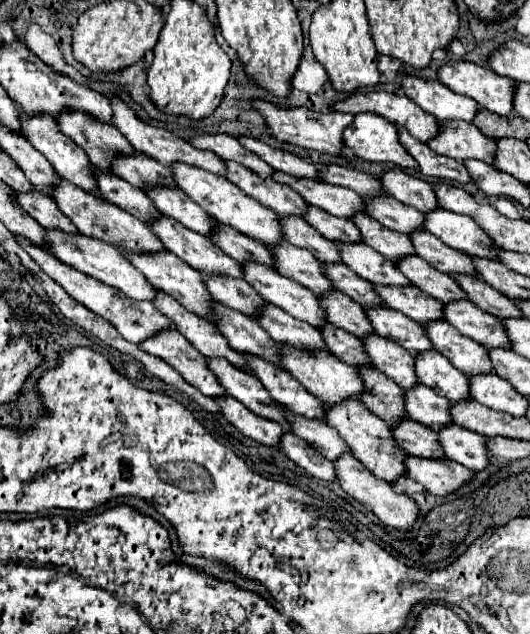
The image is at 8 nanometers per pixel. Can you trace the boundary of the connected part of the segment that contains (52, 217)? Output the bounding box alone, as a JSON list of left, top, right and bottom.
[18,189,78,235]

